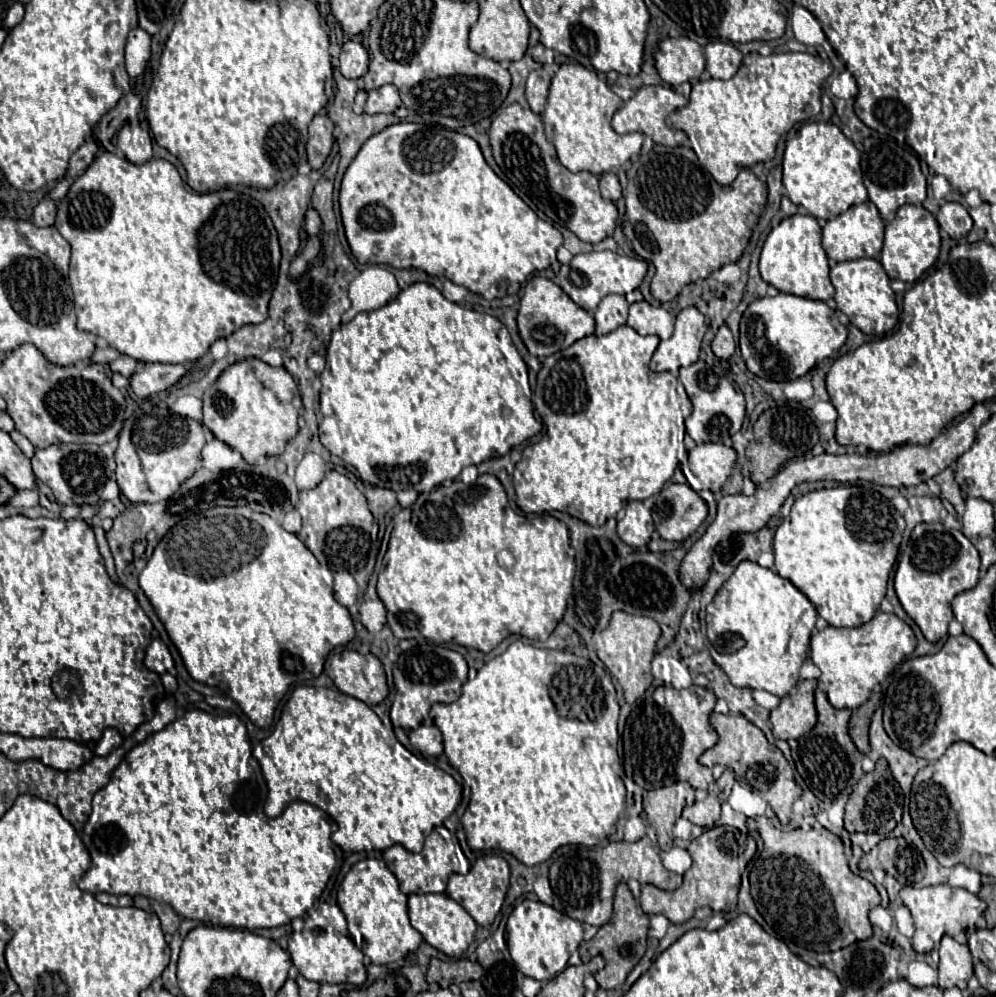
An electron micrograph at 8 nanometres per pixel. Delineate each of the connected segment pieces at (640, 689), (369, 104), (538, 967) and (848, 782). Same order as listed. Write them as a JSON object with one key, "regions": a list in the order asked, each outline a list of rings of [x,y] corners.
{"regions":[[[[624,611],[612,613],[610,625],[600,633],[598,639],[598,657],[606,665],[606,669],[618,679],[618,683],[624,689],[624,697],[628,703],[634,703],[644,695],[644,691],[652,683],[652,673],[650,673],[650,661],[652,655],[656,653],[656,641],[660,639],[660,627],[654,619],[650,617],[638,617],[630,615]]],[[[382,85],[374,91],[368,93],[366,101],[366,113],[376,115],[376,113],[394,113],[402,105],[400,93],[394,85]]],[[[524,899],[508,917],[506,941],[514,965],[524,975],[548,981],[566,969],[571,952],[578,949],[583,941],[583,926],[580,921],[556,911],[550,905]]],[[[816,689],[816,711],[818,711],[816,727],[810,733],[802,735],[792,747],[796,769],[804,779],[804,783],[810,787],[810,791],[824,803],[832,803],[838,797],[848,799],[858,779],[864,775],[862,753],[856,749],[854,741],[848,735],[850,711],[834,709],[822,689]]]]}

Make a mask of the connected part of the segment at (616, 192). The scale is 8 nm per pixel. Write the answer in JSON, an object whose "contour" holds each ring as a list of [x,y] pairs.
{"contour":[[[604,173],[600,175],[600,191],[606,199],[612,199],[612,201],[618,201],[622,197],[622,189],[620,189],[620,181],[618,181],[618,175],[616,173]]]}

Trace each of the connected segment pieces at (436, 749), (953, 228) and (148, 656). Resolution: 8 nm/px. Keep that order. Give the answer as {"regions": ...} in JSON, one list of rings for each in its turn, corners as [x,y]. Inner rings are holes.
{"regions":[[[[422,725],[414,731],[410,731],[410,745],[422,755],[422,757],[438,757],[444,751],[444,743],[442,743],[442,733],[430,725]]],[[[944,203],[936,215],[936,221],[940,229],[944,229],[956,241],[964,239],[974,225],[966,207],[960,203]]],[[[153,639],[145,651],[144,665],[147,669],[163,674],[174,666],[171,653],[164,642],[160,639]]]]}

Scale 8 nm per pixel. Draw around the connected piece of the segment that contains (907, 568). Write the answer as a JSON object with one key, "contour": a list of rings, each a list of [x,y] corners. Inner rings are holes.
{"contour":[[[942,523],[916,525],[906,549],[898,557],[894,587],[904,611],[922,629],[928,641],[936,643],[948,635],[948,623],[954,619],[950,601],[954,595],[972,589],[978,583],[979,569],[978,549],[966,539],[962,531],[948,531]]]}

